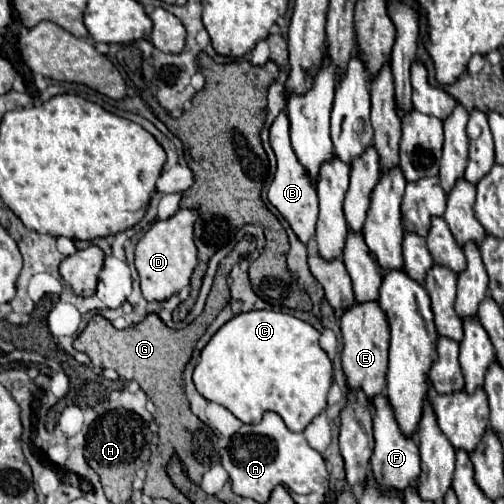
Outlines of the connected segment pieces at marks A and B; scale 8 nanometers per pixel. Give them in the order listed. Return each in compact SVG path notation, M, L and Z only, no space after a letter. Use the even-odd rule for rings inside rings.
M268 411L256 425L240 427L230 441L230 447L222 451L222 467L230 475L232 491L258 503L266 503L276 485L284 485L296 495L314 493L316 497L322 495L330 479L322 455L308 445L302 433L290 431L274 411Z
M280 111L278 117L274 119L272 127L270 127L270 145L272 145L274 153L276 153L278 169L276 169L272 185L268 187L268 199L284 215L284 219L290 223L292 231L298 235L298 239L302 243L308 243L314 237L314 231L316 231L318 195L316 195L316 187L312 183L312 177L308 175L304 165L296 159L296 153L292 151L292 145L290 145L290 123L288 123L286 111Z

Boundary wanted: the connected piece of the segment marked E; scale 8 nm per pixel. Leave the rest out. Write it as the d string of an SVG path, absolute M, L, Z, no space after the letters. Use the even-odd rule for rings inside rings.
M378 301L354 303L340 317L340 329L344 335L342 349L342 369L348 379L348 387L360 387L368 399L386 391L386 365L388 365L388 343L390 343L390 327L386 313L380 309Z

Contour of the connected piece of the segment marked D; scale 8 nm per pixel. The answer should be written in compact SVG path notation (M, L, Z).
M180 209L174 217L166 221L156 221L150 231L136 245L136 269L140 275L142 295L148 301L166 301L176 295L182 287L190 285L190 277L194 267L198 265L196 259L196 245L194 245L194 221L198 213L194 209Z

